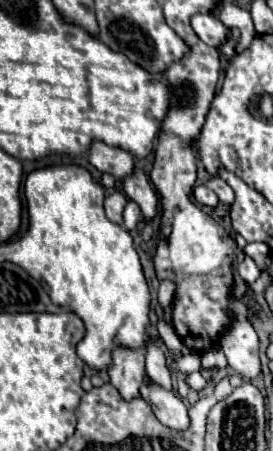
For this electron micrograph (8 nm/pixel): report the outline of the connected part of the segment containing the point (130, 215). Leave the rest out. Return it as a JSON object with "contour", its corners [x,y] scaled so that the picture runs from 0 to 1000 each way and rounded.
{"contour":[[[473,443],[465,461],[451,470],[451,497],[458,497],[458,506],[465,510],[495,510],[502,497],[509,497],[509,488],[516,488],[516,461],[509,461],[509,452],[495,452],[487,443]]]}

